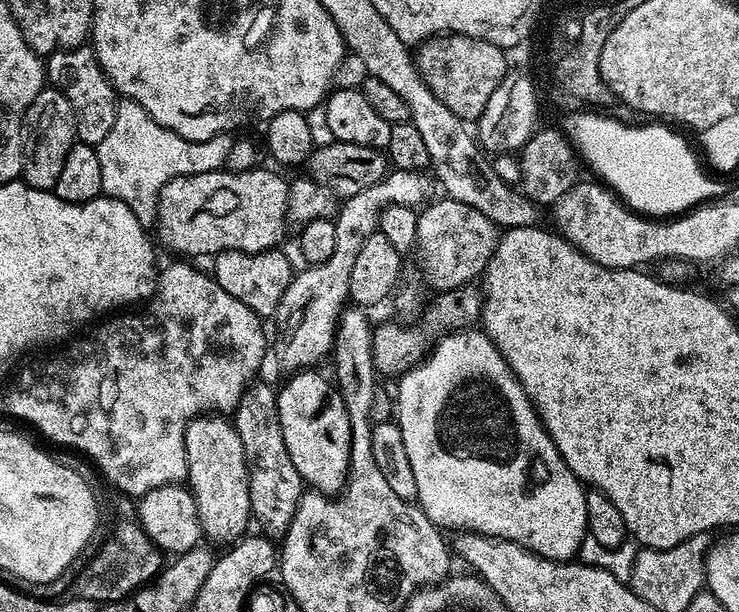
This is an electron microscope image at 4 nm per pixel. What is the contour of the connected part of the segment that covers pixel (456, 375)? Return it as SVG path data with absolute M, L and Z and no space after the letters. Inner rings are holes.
M469 327L463 331L450 331L441 335L439 339L441 340L437 342L436 349L433 347L419 363L413 365L399 377L400 389L394 392L394 420L402 430L402 442L406 442L406 454L410 457L410 467L414 470L414 482L418 482L416 500L420 509L441 530L456 528L455 530L480 532L484 536L497 536L503 540L520 544L523 548L528 548L534 554L547 560L571 561L579 553L585 537L589 535L585 485L580 483L580 479L570 470L570 466L566 466L558 446L552 441L548 431L544 429L544 423L540 421L540 415L536 413L532 400L487 332Z

